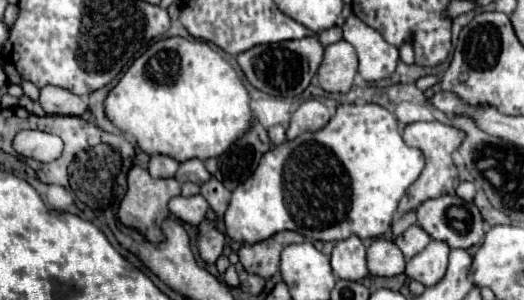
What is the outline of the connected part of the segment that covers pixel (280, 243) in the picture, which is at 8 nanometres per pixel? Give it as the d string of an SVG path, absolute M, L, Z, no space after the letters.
M278 232L276 236L262 240L258 244L244 244L238 250L240 264L248 274L258 274L262 278L272 278L280 266L280 252L290 244L304 242L304 236L298 232Z

